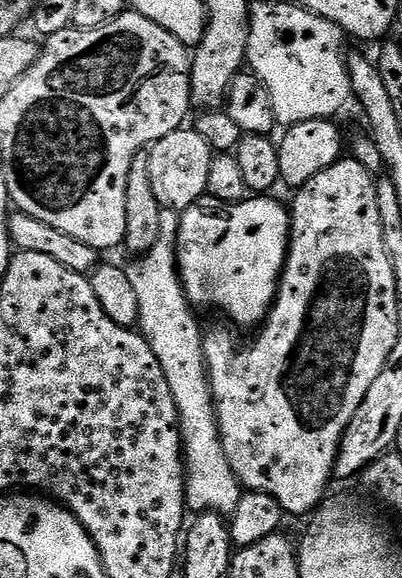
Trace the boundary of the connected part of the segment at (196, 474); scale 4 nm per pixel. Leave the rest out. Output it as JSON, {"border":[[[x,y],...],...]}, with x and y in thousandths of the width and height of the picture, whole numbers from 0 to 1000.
{"border":[[[403,360],[403,386],[393,419],[373,426],[313,469],[323,481],[323,495],[333,495],[333,509],[343,509],[346,573],[366,588],[373,606],[383,606],[383,619],[403,633],[403,647],[413,647],[413,661],[423,661],[423,682],[433,682],[438,708],[448,713],[448,758],[463,804],[458,834],[458,862],[470,888],[545,886],[550,893],[575,894],[592,875],[602,856],[597,829],[572,813],[572,799],[562,792],[562,779],[552,779],[547,739],[537,728],[537,694],[527,690],[527,670],[517,659],[517,635],[507,618],[507,574],[488,555],[490,542],[470,522],[458,495],[448,488],[448,465],[438,462],[438,420],[448,396],[448,367],[435,360]]]}

